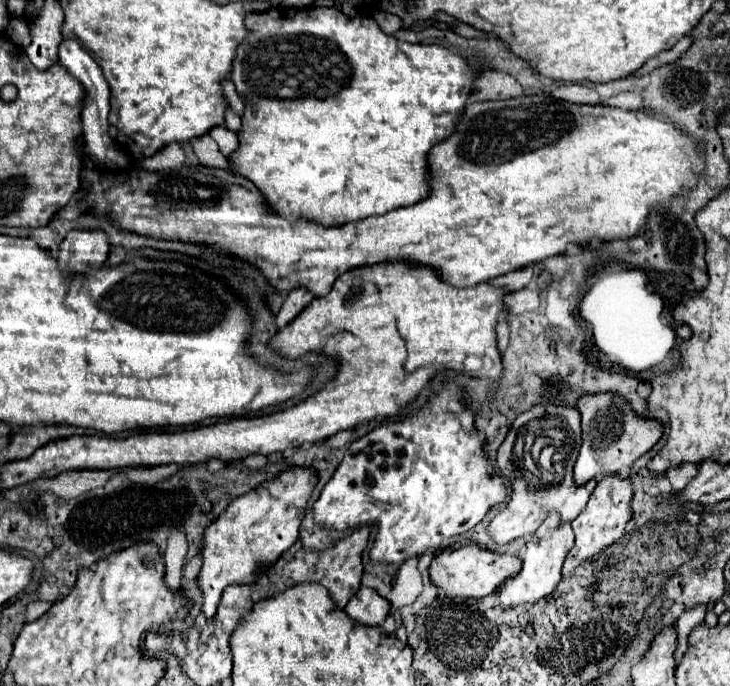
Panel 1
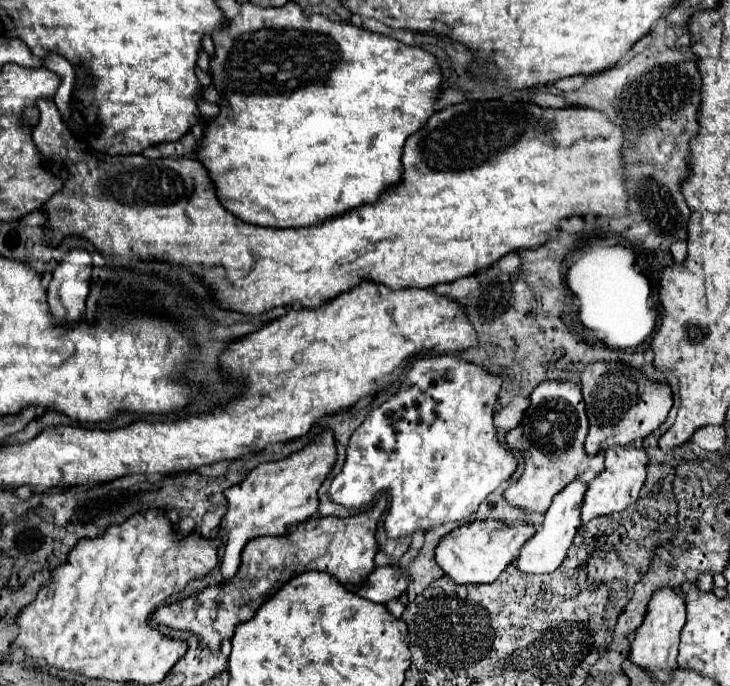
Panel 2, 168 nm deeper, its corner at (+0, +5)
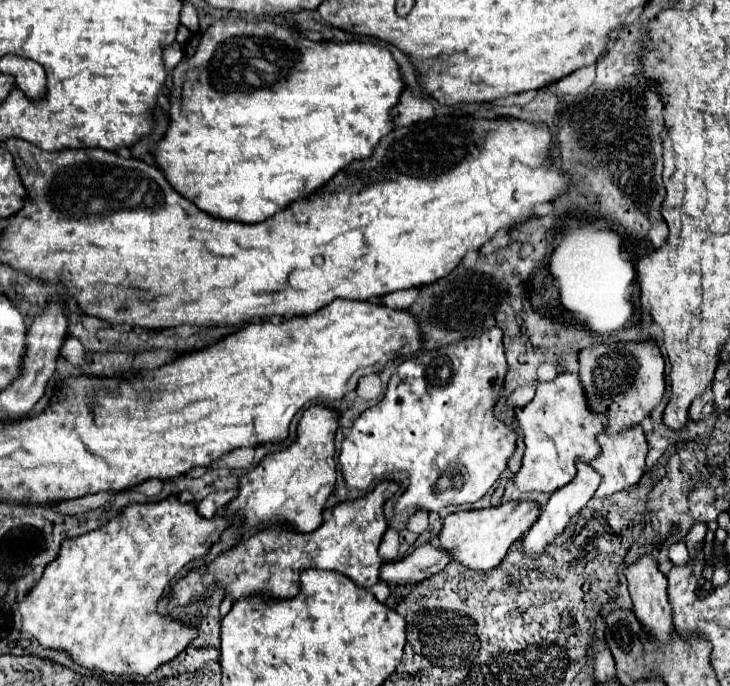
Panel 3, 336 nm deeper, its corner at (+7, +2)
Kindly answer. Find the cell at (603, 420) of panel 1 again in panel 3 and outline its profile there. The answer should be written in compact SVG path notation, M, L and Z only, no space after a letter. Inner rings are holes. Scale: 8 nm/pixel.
M655 343L593 345L579 353L579 365L587 405L593 413L605 415L605 433L609 435L641 425L665 395L665 363Z

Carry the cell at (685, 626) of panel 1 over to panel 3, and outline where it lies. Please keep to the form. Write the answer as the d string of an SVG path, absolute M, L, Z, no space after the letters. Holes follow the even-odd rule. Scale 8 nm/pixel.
M695 523L693 531L689 531L689 535L685 537L685 543L687 543L687 549L689 549L689 557L695 559L701 551L701 545L705 541L705 535L707 535L707 527L703 523Z

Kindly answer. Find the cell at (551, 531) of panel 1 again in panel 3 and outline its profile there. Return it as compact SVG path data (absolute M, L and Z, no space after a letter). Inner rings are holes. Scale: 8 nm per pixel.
M579 461L577 463L577 475L575 475L575 479L571 483L567 483L565 487L561 487L561 491L555 491L555 495L549 497L547 505L541 509L539 519L529 529L529 533L523 537L523 555L527 559L535 559L537 561L537 557L543 555L545 549L565 531L565 525L569 525L571 517L575 517L587 505L587 501L593 497L593 493L595 493L595 489L597 489L599 483L601 483L601 477L587 463Z

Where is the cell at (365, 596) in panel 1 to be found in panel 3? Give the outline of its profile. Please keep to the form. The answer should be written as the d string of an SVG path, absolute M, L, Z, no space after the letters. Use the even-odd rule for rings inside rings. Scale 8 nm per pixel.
M427 543L417 547L409 557L395 563L385 563L381 567L381 581L393 587L407 587L421 583L423 579L439 573L447 563L449 555L441 551L435 543Z

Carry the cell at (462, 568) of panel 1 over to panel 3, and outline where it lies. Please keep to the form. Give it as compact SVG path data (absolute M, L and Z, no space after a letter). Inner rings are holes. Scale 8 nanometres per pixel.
M511 501L489 509L459 511L445 517L437 541L443 551L449 551L451 561L461 563L463 567L469 567L473 571L489 571L503 561L509 547L533 527L537 517L539 507L531 501Z

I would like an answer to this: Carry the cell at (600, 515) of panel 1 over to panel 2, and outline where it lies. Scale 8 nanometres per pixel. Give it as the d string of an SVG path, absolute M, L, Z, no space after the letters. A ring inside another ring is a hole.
M634 444L608 448L604 470L588 484L584 504L582 504L582 522L588 522L596 516L620 512L628 504L636 502L640 488L644 484L644 478L646 478L646 470L648 470L648 454L644 448L636 448Z

